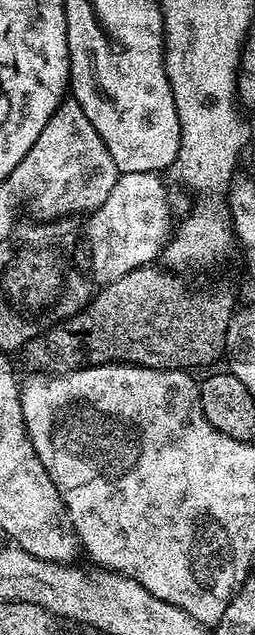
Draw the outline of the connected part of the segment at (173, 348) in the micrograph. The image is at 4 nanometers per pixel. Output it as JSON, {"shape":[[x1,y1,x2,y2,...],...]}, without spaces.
{"shape":[[145,267,130,271,130,275,122,275,122,279,114,279,107,282,104,289,100,291,96,303,88,312,81,313,71,324,58,329,52,334,48,334,47,339,38,339,27,346,26,353,32,356,32,361,36,365,41,365,44,371,67,371,69,369,79,369,85,365,110,365,119,363,122,365,145,365,151,369,182,369,185,371,196,371,199,365,212,365,216,360,224,357,224,344,226,343,226,331,229,327,229,321,235,312,238,302,236,302,236,293,228,285,208,285,205,289,195,289,192,285,187,285,183,281,183,276,169,271,167,268]]}

